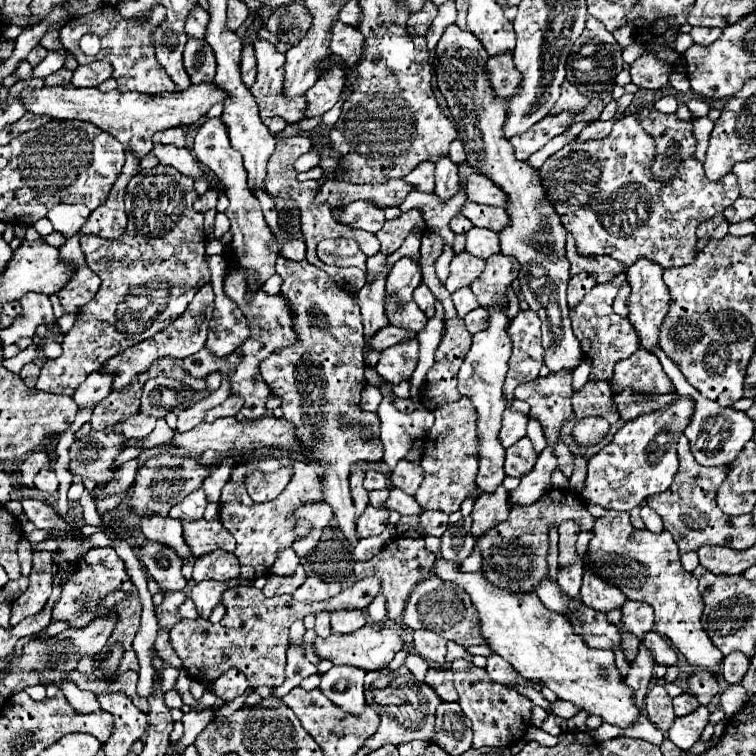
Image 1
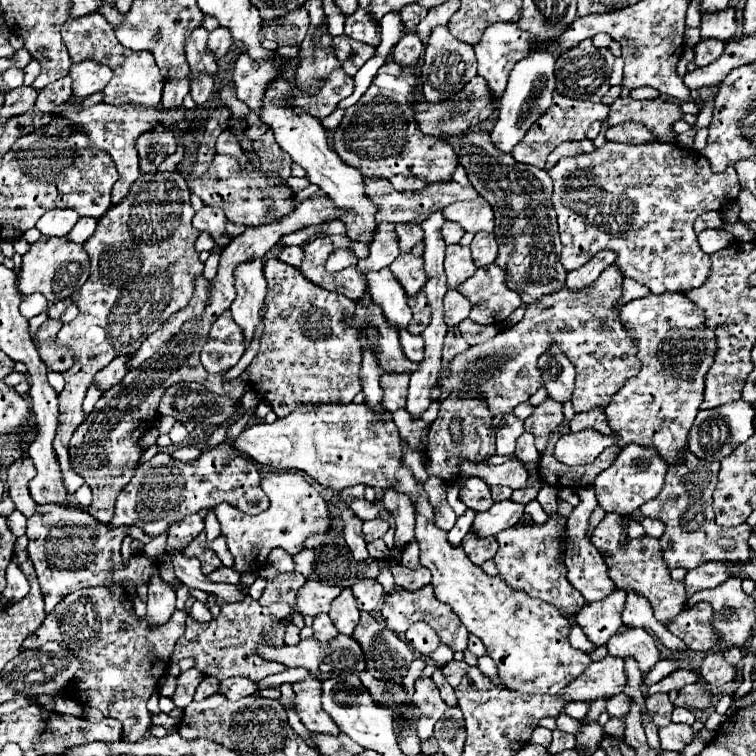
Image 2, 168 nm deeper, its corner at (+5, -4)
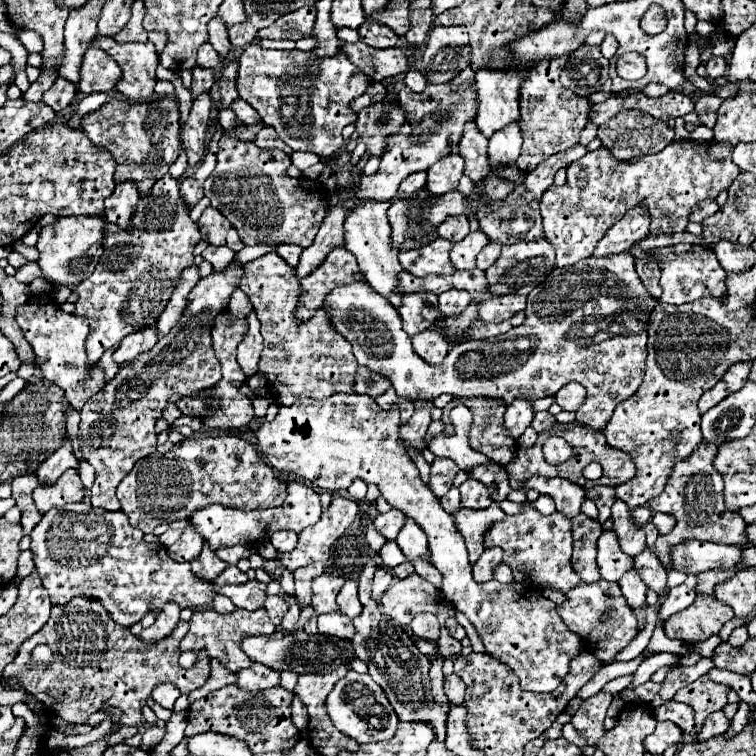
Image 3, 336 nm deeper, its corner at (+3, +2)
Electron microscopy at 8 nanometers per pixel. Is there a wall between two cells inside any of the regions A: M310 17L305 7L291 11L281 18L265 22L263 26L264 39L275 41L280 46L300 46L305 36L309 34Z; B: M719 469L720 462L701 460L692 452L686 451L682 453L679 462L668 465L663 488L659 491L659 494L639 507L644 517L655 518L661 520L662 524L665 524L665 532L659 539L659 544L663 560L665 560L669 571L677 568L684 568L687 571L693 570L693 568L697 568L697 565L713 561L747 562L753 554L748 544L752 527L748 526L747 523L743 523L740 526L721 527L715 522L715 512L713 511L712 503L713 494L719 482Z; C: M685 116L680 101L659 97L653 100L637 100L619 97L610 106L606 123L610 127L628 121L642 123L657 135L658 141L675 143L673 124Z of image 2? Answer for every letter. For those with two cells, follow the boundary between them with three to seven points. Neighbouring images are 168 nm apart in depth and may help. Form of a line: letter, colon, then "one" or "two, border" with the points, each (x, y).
A: one
B: one
C: one

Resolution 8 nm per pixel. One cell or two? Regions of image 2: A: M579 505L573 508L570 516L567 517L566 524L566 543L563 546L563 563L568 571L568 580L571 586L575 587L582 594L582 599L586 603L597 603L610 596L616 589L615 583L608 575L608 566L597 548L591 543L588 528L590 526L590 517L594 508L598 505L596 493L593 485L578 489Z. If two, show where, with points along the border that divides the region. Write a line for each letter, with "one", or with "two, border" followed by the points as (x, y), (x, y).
A: one

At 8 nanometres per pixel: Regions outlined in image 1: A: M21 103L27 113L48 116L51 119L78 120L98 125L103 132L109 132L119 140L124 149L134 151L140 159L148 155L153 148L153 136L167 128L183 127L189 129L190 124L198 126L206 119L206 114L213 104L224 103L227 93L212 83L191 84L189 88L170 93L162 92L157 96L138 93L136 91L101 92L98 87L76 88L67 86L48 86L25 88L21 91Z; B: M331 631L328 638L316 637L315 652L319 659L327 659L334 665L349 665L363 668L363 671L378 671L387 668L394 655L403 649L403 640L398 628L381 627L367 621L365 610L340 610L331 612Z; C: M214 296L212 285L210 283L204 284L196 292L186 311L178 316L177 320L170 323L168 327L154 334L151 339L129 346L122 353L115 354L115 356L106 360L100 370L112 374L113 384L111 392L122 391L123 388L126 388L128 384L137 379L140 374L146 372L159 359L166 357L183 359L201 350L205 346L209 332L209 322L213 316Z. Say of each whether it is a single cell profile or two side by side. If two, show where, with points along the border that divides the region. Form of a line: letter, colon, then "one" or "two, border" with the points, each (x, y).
A: one
B: two, border (367, 622), (348, 634), (332, 633)
C: one

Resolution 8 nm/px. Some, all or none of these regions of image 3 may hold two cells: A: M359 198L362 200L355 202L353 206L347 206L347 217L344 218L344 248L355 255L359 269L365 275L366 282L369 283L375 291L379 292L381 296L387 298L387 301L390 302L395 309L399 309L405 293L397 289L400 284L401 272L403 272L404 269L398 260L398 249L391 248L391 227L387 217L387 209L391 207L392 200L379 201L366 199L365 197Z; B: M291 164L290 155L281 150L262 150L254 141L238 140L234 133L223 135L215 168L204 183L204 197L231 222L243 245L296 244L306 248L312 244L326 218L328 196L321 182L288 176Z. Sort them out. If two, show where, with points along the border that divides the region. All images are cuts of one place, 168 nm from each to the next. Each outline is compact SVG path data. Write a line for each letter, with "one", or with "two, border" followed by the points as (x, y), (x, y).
A: one
B: one

